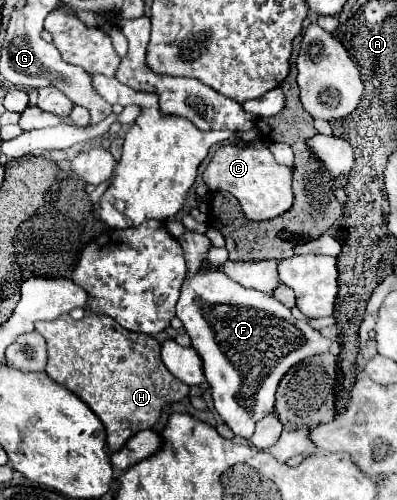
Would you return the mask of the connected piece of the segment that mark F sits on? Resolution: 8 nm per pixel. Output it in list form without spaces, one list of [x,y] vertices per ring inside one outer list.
[[[183,233],[177,241],[183,247],[187,263],[187,277],[177,301],[177,317],[183,321],[193,349],[203,361],[217,413],[235,437],[251,439],[255,423],[273,411],[281,377],[295,363],[329,351],[331,341],[307,321],[295,319],[289,307],[279,303],[273,295],[241,287],[223,271],[205,267],[211,247],[207,235]]]

